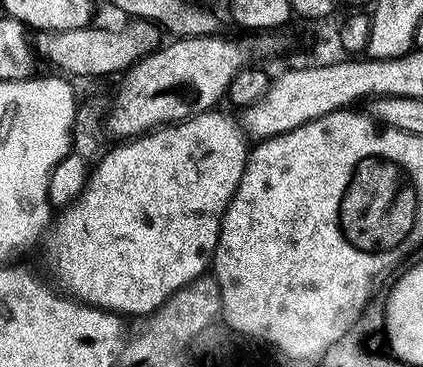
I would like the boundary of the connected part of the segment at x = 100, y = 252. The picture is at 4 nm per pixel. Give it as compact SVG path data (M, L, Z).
M213 109L112 146L116 147L99 156L100 164L91 168L78 198L55 216L47 232L51 278L71 298L89 307L114 311L121 317L148 317L177 290L209 270L220 223L244 172L250 143L237 120Z

